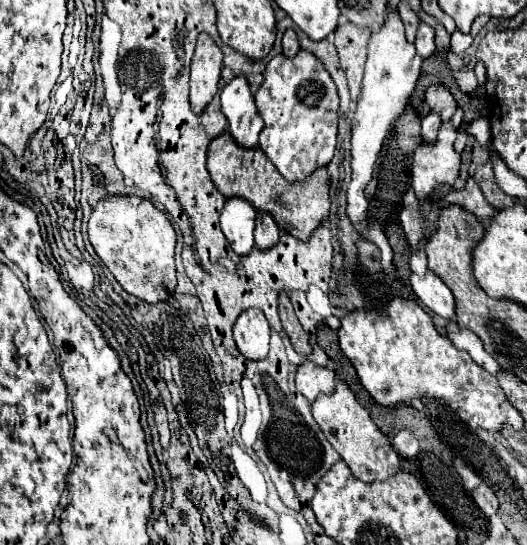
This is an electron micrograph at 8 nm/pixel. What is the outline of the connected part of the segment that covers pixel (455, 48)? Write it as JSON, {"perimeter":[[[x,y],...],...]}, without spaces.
{"perimeter":[[[458,29],[452,33],[450,40],[450,51],[452,51],[452,53],[460,55],[460,53],[464,53],[470,45],[472,45],[472,35],[464,35],[464,33],[460,33]]]}

